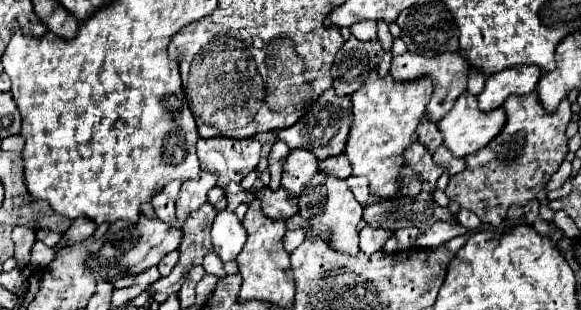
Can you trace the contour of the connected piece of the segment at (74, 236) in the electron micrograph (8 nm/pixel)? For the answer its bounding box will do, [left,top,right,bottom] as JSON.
[62,216,96,244]

